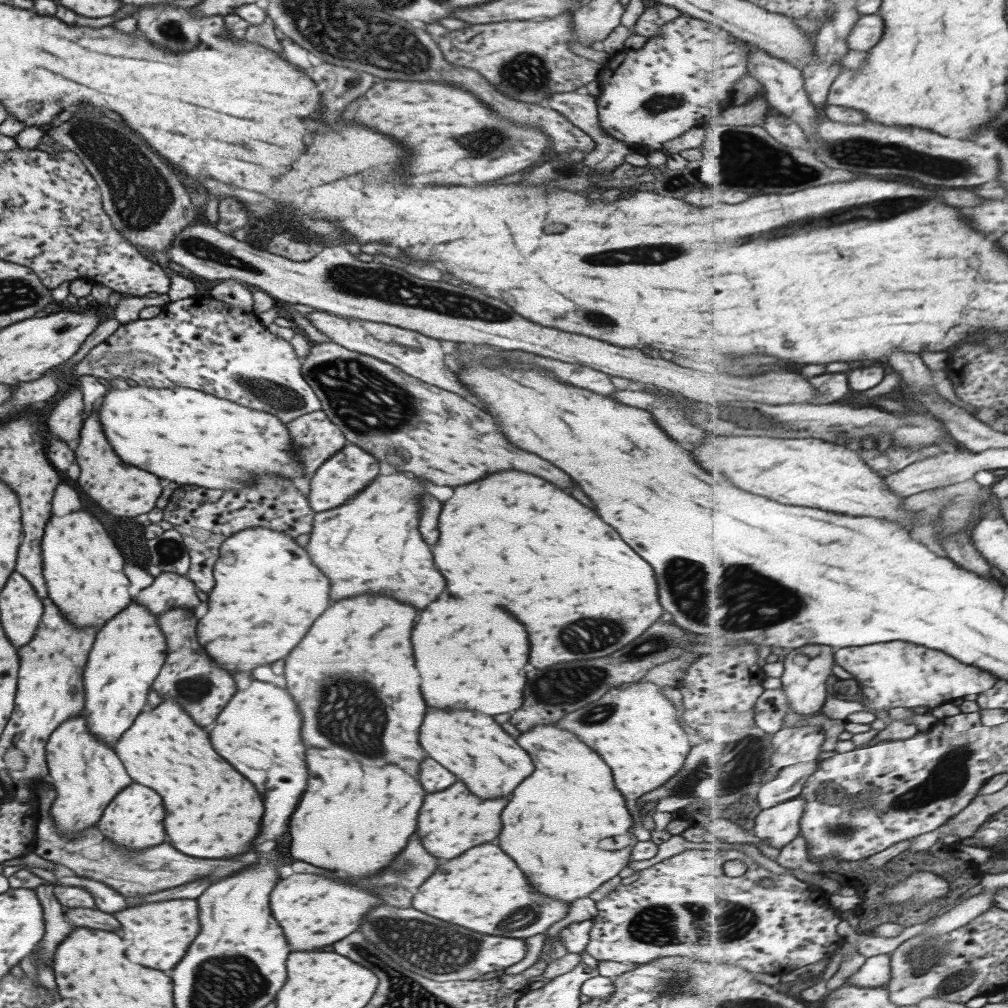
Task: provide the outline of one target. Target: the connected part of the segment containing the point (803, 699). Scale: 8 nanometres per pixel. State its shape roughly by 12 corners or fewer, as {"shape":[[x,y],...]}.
{"shape":[[802,646],[781,678],[797,718],[820,713],[835,668],[829,646]]}

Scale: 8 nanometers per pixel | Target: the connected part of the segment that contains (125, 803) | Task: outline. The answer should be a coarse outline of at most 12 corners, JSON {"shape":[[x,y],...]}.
{"shape":[[129,784],[96,827],[125,849],[165,840],[161,798]]}

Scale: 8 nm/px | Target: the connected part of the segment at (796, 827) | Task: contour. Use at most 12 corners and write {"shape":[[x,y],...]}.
{"shape":[[805,798],[762,809],[752,838],[781,850],[802,832]]}

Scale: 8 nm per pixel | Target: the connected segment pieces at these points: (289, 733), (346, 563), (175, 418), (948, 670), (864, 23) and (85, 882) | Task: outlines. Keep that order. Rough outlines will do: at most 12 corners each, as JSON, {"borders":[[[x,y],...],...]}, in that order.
{"borders":[[[257,680],[209,730],[261,794],[255,846],[285,830],[305,790],[301,716]],[[377,475],[314,513],[306,543],[329,602],[445,588],[417,532],[425,484]],[[107,385],[113,452],[177,484],[304,474],[285,423],[191,388]],[[909,642],[843,648],[871,710],[941,706],[995,686]],[[862,15],[848,38],[851,50],[869,53],[884,37],[885,19]],[[63,876],[54,884],[83,888],[95,909],[113,914],[125,909],[115,890],[79,876]]]}

